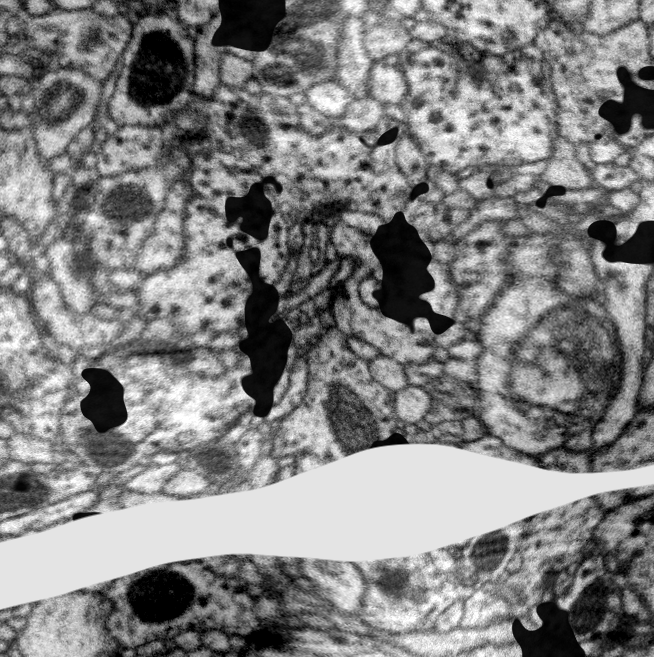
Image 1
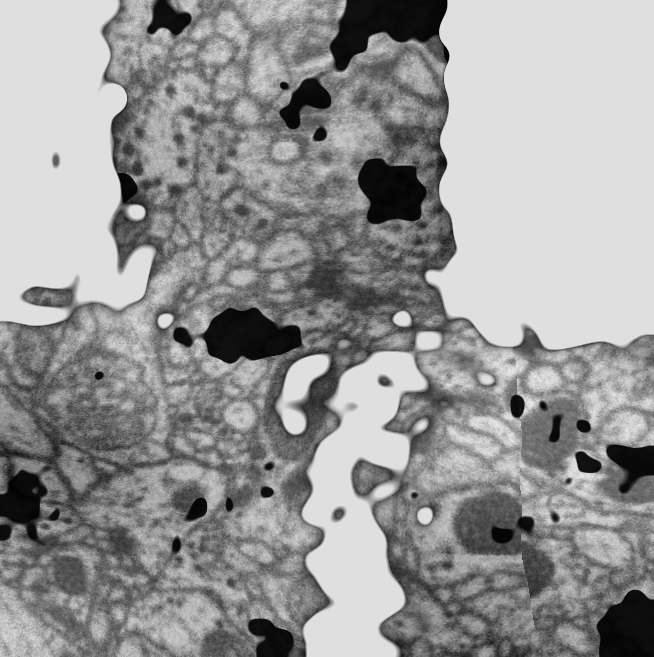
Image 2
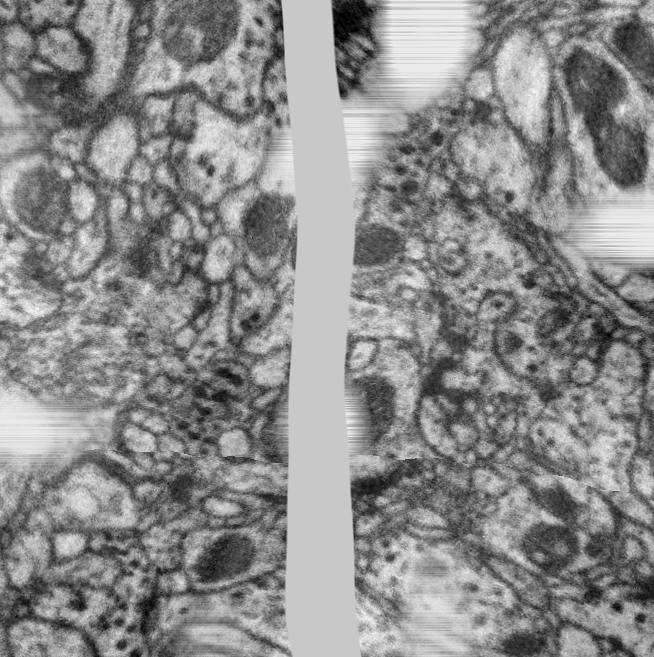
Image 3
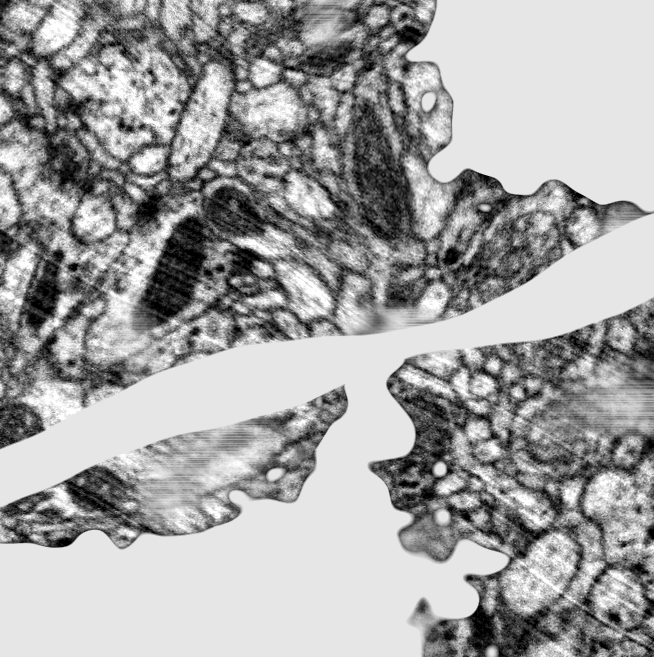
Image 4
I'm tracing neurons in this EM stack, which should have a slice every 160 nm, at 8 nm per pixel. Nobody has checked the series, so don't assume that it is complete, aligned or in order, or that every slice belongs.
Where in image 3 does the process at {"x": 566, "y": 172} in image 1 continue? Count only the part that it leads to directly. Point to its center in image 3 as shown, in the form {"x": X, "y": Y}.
{"x": 90, "y": 241}

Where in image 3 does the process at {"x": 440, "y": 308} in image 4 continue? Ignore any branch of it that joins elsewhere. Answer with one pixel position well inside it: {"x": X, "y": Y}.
{"x": 218, "y": 258}

